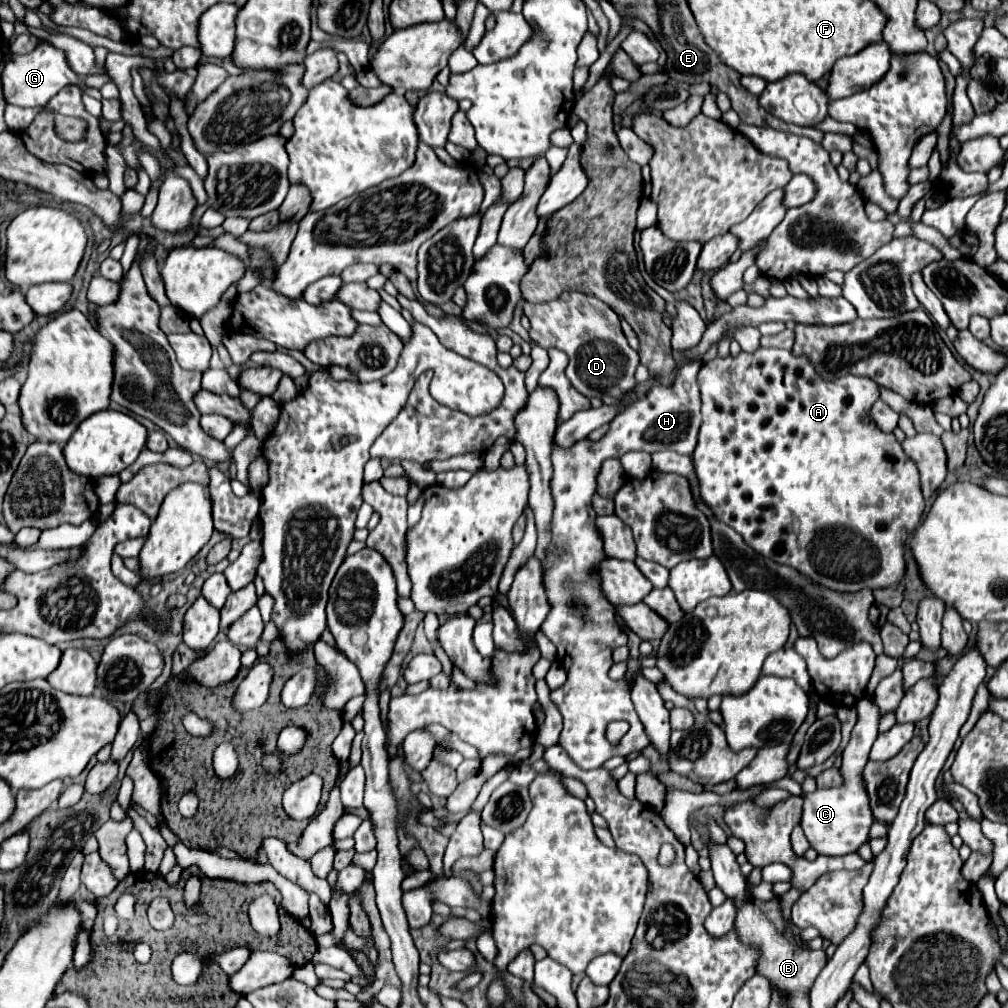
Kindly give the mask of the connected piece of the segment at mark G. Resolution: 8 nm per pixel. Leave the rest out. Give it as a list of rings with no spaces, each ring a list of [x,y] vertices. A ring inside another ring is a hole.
[[[41,40],[41,44],[29,54],[11,54],[7,58],[7,62],[5,62],[3,72],[1,72],[1,80],[3,80],[3,96],[5,96],[7,104],[21,106],[21,108],[45,106],[65,86],[78,86],[82,90],[83,102],[87,111],[95,117],[101,115],[101,101],[91,98],[84,93],[83,80],[81,80],[81,76],[77,76],[71,70],[63,50],[55,48],[47,40]]]

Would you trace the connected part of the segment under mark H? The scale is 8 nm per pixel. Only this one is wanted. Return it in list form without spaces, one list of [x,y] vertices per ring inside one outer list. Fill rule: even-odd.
[[[699,362],[681,366],[673,388],[653,384],[643,398],[625,406],[611,420],[609,430],[601,440],[589,442],[585,438],[569,450],[553,446],[553,540],[547,550],[547,558],[541,562],[545,590],[553,608],[543,622],[541,632],[557,646],[557,660],[567,668],[567,682],[561,688],[551,690],[551,700],[557,704],[563,716],[559,746],[563,746],[575,764],[585,770],[601,768],[605,760],[617,754],[627,756],[631,752],[641,752],[651,744],[629,698],[631,684],[625,680],[615,682],[607,678],[607,672],[613,664],[611,652],[619,644],[627,644],[627,636],[619,630],[615,610],[603,598],[597,574],[593,572],[593,566],[605,558],[603,542],[595,530],[595,512],[591,508],[591,496],[597,488],[597,472],[603,460],[613,456],[621,458],[629,450],[643,450],[649,454],[659,450],[673,450],[689,456],[693,454],[701,426],[701,398],[697,386],[699,368]],[[571,598],[581,598],[581,602],[587,602],[585,618],[571,614]],[[613,720],[625,720],[631,726],[619,746],[613,746],[605,736],[607,724]]]

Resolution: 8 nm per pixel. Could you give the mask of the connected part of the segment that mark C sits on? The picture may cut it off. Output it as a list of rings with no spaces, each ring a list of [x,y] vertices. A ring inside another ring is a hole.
[[[871,696],[861,698],[857,704],[857,724],[851,732],[851,742],[847,744],[843,752],[843,764],[841,764],[841,774],[843,774],[843,786],[839,788],[817,788],[811,794],[803,792],[803,818],[801,818],[801,828],[805,832],[805,838],[809,840],[811,848],[817,854],[829,854],[829,856],[841,856],[841,854],[851,854],[857,852],[867,840],[869,840],[869,828],[875,822],[871,808],[869,808],[869,798],[867,790],[863,786],[863,768],[869,760],[871,746],[877,738],[877,726],[879,726],[879,710],[871,702]]]

